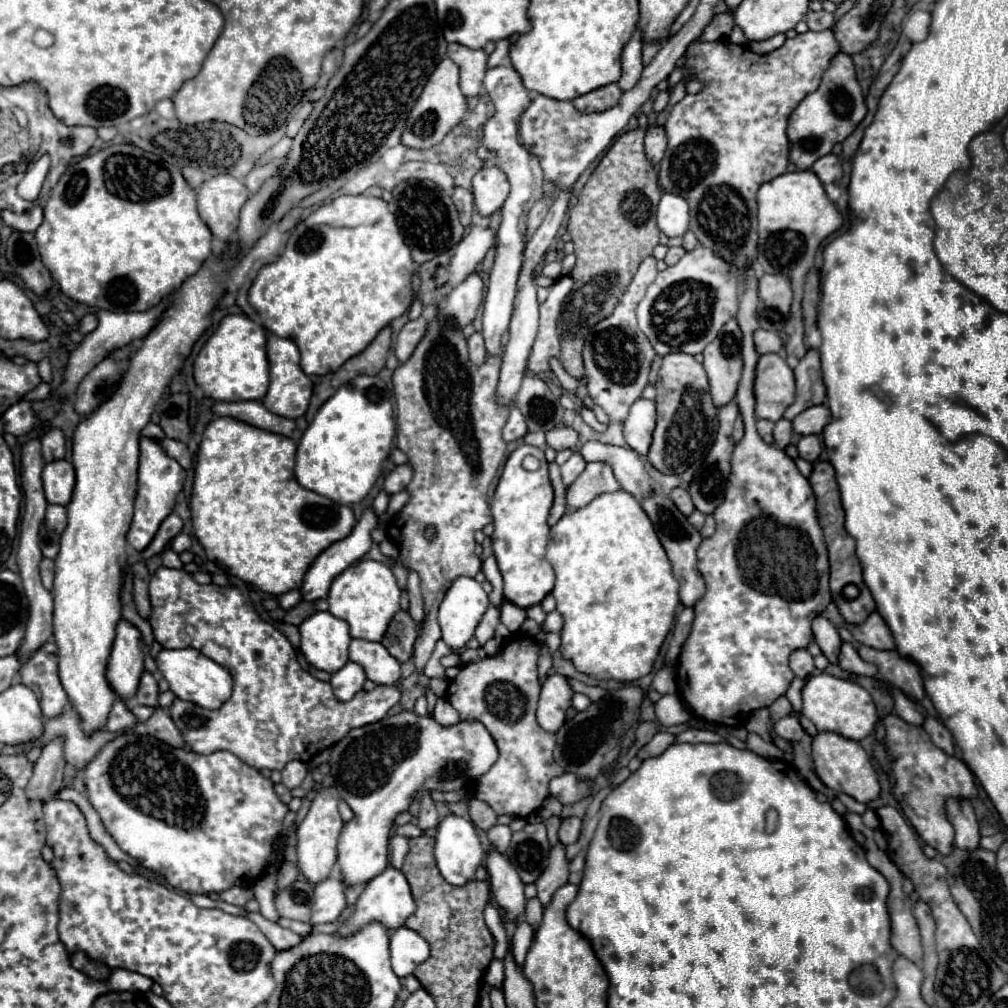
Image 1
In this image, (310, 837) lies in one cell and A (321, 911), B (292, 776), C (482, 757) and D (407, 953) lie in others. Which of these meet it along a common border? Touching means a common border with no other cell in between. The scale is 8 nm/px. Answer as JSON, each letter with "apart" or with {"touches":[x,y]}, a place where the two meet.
{"A":{"touches":[324,878]},"B":"apart","C":{"touches":[337,845]},"D":"apart"}

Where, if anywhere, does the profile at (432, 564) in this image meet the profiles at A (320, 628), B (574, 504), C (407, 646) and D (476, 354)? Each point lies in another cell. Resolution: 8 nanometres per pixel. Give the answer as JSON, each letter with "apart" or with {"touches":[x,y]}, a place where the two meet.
{"A":"apart","B":"apart","C":{"touches":[415,643]},"D":{"touches":[469,355]}}

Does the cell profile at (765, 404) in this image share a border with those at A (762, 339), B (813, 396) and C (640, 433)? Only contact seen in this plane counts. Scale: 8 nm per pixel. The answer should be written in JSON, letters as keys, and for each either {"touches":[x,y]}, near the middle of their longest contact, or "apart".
{"A":{"touches":[771,352]},"B":{"touches":[794,392]},"C":"apart"}

